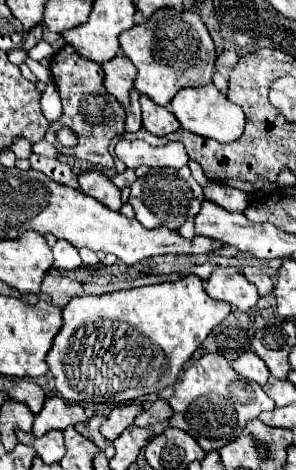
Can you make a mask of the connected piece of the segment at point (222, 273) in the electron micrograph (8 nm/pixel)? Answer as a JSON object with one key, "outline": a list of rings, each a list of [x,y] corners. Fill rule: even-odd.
{"outline":[[[217,268],[205,282],[205,292],[213,300],[223,300],[235,310],[249,310],[257,304],[257,288],[235,268]]]}

